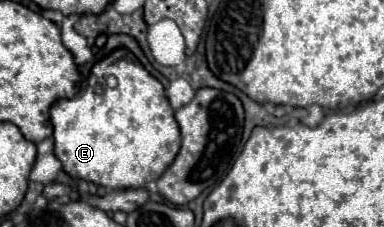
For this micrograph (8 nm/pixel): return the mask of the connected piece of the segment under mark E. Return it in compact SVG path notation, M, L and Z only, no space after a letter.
M115 49L91 67L81 89L71 99L59 99L51 105L55 155L61 161L65 173L93 181L107 189L139 189L145 183L155 181L167 165L177 157L181 147L179 123L173 117L173 109L165 97L163 85L139 63L135 63L125 49Z

